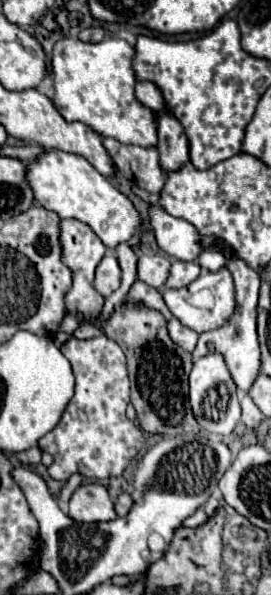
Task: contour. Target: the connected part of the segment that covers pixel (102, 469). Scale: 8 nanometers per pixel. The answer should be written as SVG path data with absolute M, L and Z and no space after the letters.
M106 335L88 341L78 341L72 337L64 343L62 353L72 365L76 389L74 399L70 399L58 427L38 441L40 449L54 457L48 473L52 479L62 483L66 483L76 471L86 479L120 477L132 459L142 451L146 441L142 429L126 417L126 407L130 403L130 381L124 353L118 343L106 339Z

